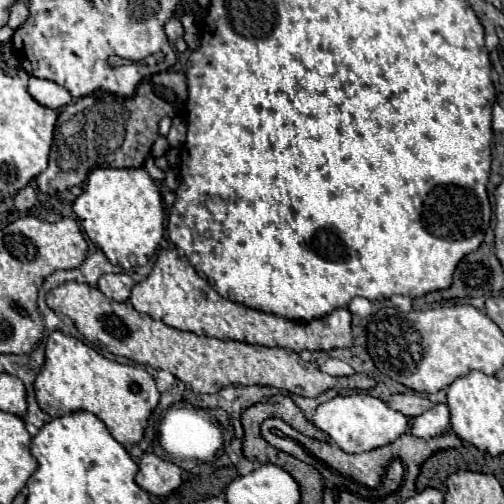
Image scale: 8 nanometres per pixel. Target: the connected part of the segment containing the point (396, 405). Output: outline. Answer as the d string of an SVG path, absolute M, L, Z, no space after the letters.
M394 394L394 396L390 396L388 406L392 410L402 412L408 418L414 418L414 416L420 416L422 412L426 412L428 408L432 408L432 402L428 398L416 396L416 394Z

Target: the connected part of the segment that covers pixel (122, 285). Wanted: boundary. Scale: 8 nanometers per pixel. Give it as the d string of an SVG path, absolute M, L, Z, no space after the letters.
M104 274L98 280L100 292L104 292L110 300L116 300L116 302L126 302L132 286L134 286L134 280L128 274Z

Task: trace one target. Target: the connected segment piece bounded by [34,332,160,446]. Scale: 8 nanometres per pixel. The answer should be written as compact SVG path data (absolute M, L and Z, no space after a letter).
M52 332L46 340L44 366L36 376L34 394L42 412L50 414L52 418L76 410L92 412L124 446L138 444L142 440L146 420L160 398L154 378L142 366L112 362L64 332Z

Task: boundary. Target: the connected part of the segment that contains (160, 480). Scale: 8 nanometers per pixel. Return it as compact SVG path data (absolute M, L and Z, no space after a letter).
M142 454L138 462L136 484L148 494L168 496L182 484L180 474L182 470L176 464L162 460L156 454Z

